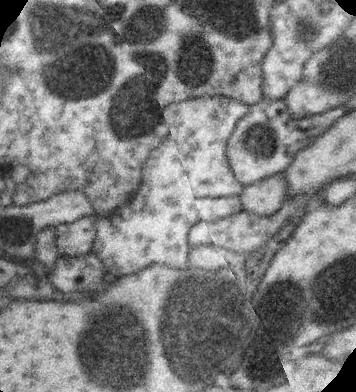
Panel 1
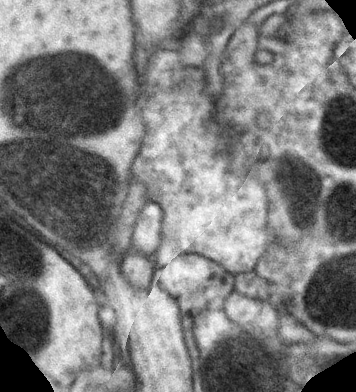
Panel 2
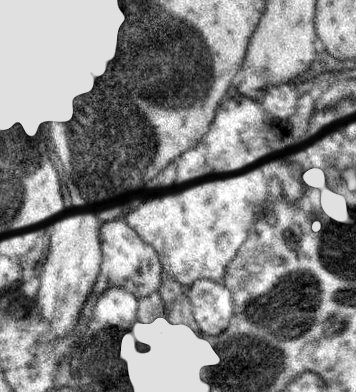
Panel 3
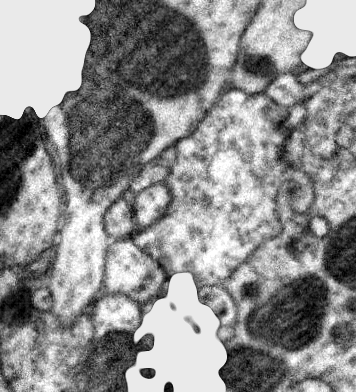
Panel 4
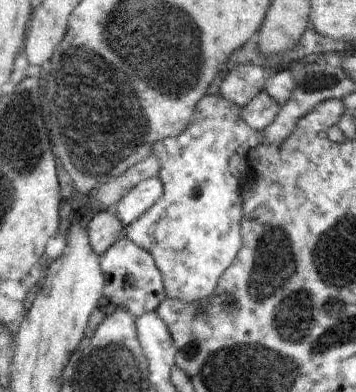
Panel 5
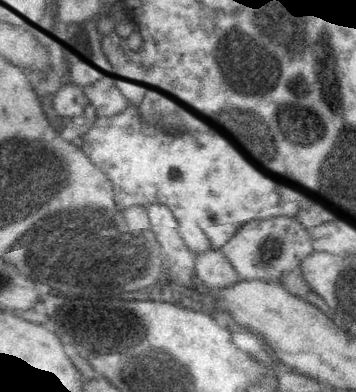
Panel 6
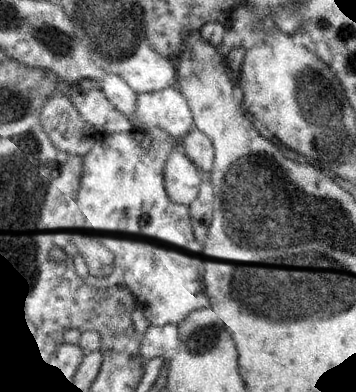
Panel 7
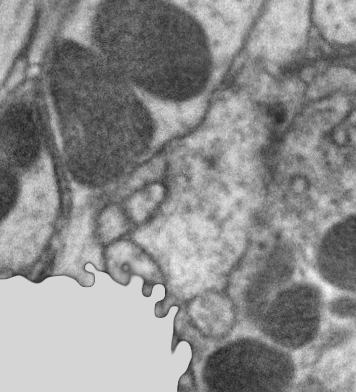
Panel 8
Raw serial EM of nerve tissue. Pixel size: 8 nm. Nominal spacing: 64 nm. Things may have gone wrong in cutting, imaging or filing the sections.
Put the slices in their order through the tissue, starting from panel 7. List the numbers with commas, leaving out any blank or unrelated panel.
7, 4, 3, 8, 2, 5, 6, 1

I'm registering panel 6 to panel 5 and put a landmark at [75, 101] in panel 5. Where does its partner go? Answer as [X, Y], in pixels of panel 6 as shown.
[79, 267]

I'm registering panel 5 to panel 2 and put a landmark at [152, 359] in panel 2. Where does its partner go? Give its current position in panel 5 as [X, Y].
[51, 312]

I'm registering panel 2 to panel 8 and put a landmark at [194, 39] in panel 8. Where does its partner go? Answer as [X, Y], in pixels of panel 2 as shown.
[91, 68]

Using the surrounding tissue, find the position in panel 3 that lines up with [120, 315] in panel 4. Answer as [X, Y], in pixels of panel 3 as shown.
[117, 307]

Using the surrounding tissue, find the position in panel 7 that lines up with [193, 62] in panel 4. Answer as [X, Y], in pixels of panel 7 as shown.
[245, 294]

